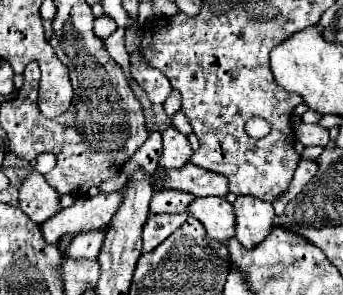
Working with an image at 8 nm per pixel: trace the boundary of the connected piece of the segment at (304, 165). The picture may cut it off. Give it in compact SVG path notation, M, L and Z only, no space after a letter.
M306 158L300 160L288 192L286 192L280 200L274 202L274 210L276 210L276 212L280 212L280 206L286 206L294 196L298 196L298 192L302 192L302 188L304 188L304 186L312 180L312 176L316 174L316 168L318 168L318 162L316 162L316 160L306 160Z

